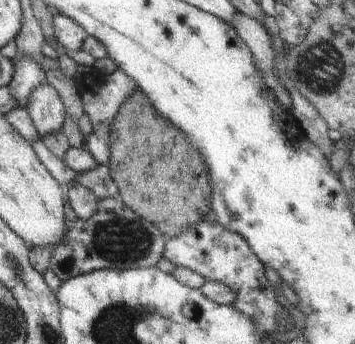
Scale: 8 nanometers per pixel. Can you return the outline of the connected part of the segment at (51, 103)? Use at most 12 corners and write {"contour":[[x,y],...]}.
{"contour":[[51,84],[35,88],[26,108],[39,136],[62,130],[66,116]]}

